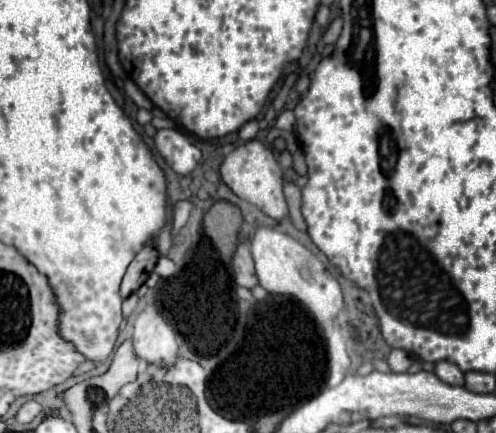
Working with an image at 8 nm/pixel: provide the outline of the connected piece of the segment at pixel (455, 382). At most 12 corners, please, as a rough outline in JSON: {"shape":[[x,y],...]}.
{"shape":[[435,364],[439,380],[451,386],[463,386],[463,372],[455,364]]}

